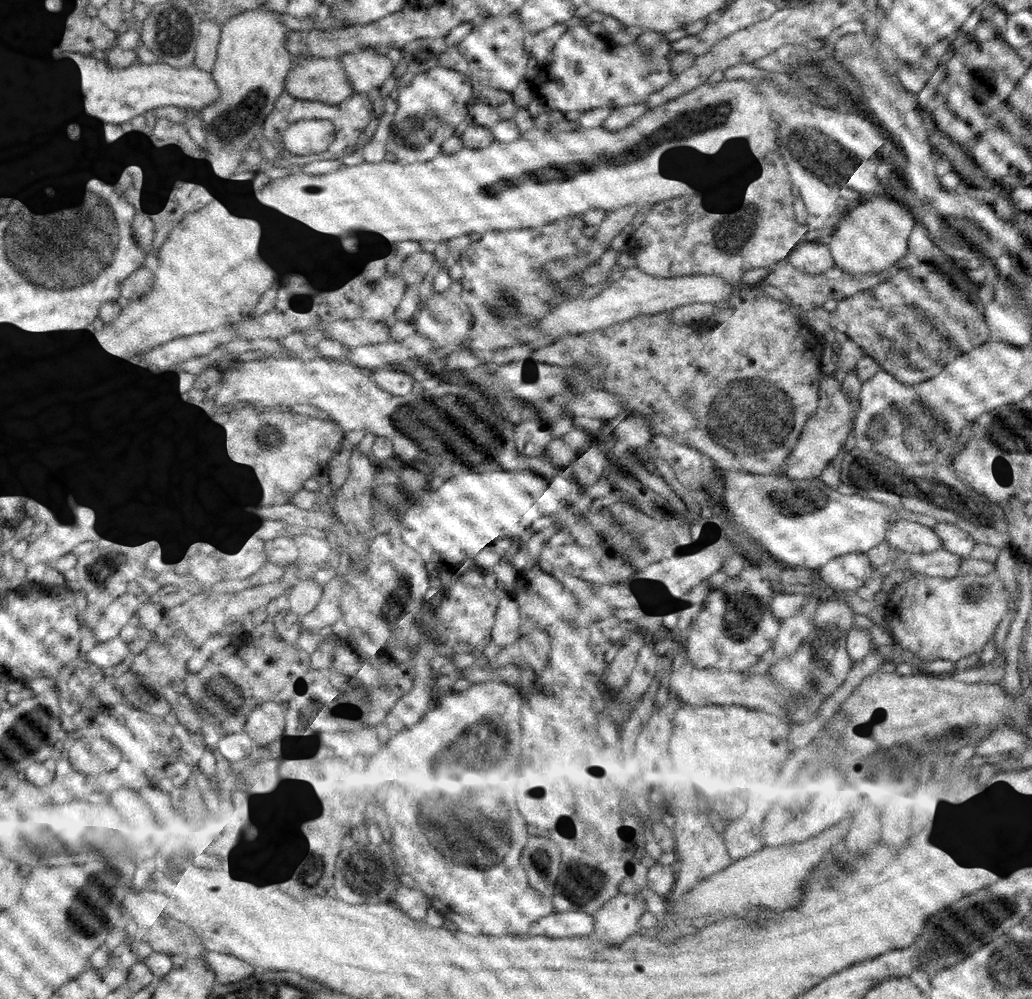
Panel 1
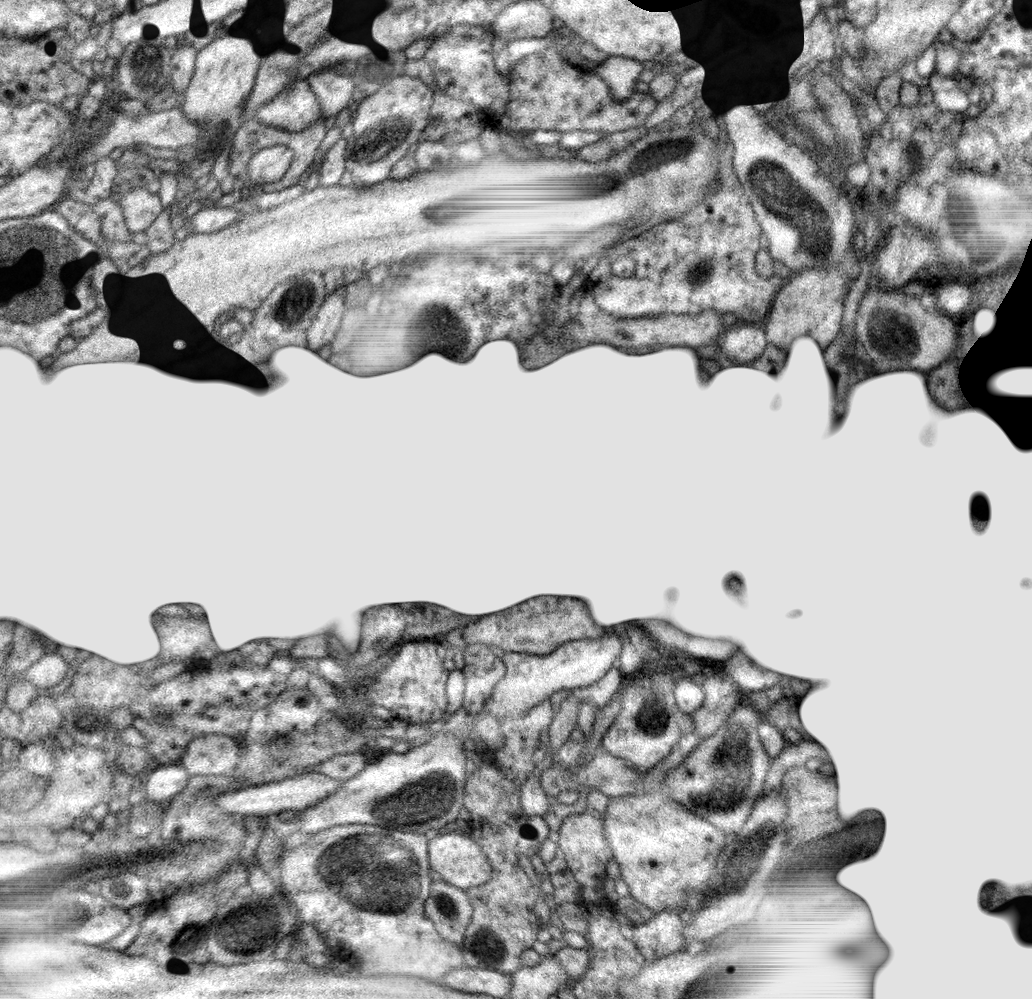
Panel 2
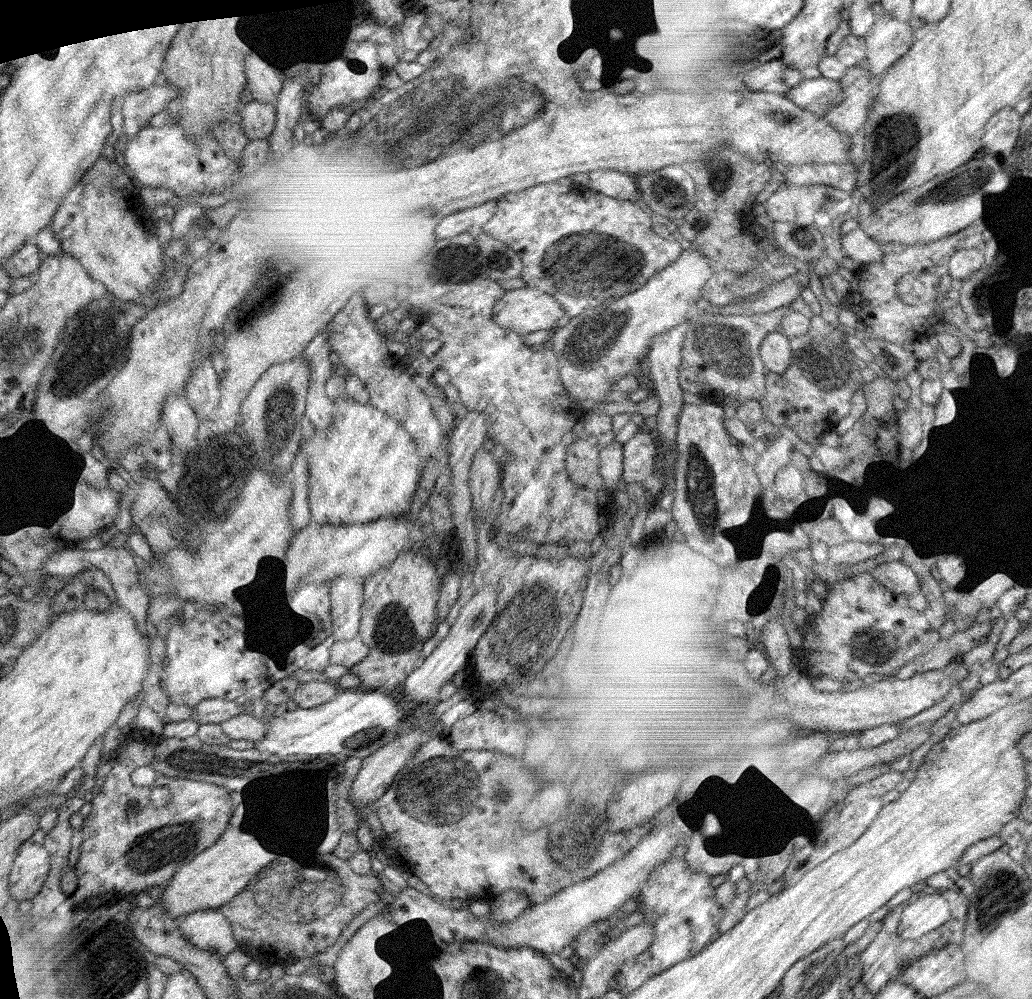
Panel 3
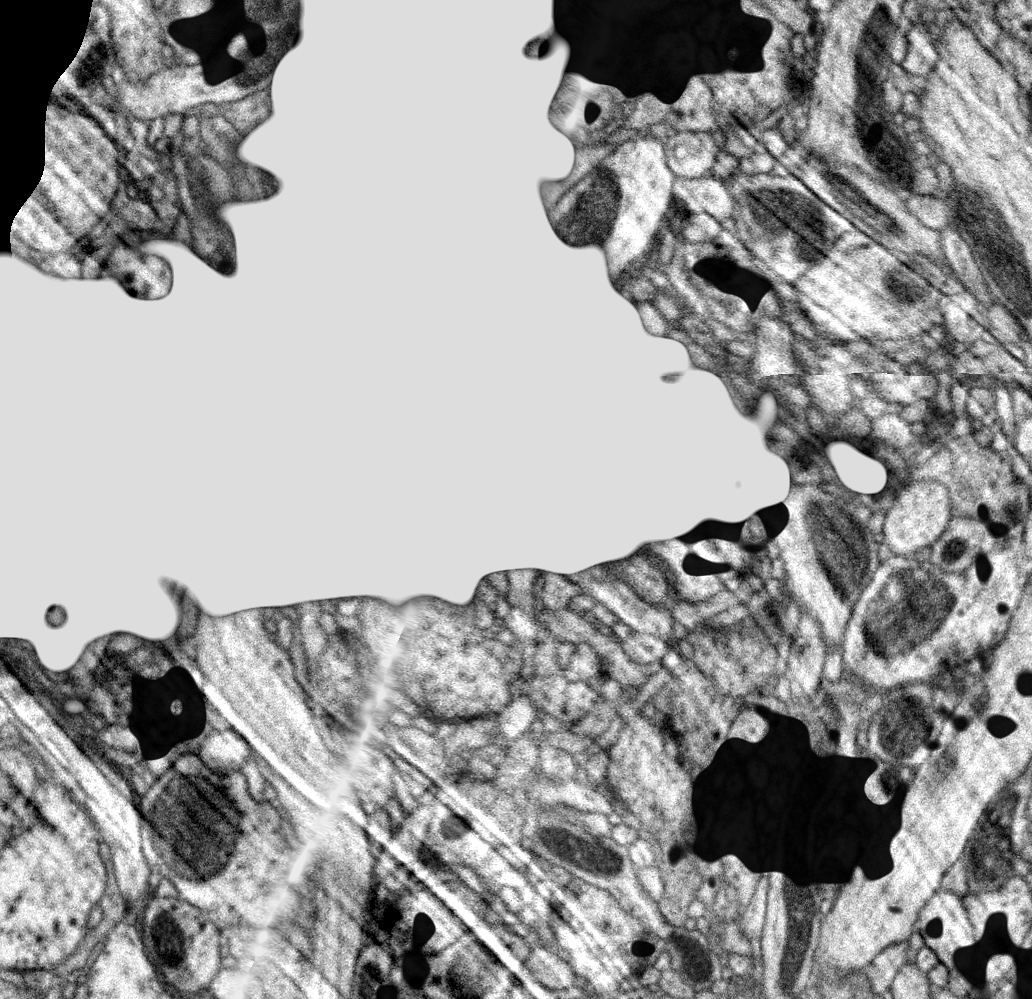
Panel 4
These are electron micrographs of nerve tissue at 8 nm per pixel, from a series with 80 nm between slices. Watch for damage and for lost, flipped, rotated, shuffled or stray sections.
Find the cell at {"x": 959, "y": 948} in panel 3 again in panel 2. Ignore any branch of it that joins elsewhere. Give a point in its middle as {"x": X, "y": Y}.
{"x": 294, "y": 108}

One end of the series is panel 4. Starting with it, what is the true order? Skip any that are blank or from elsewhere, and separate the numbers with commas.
4, 2, 1, 3

